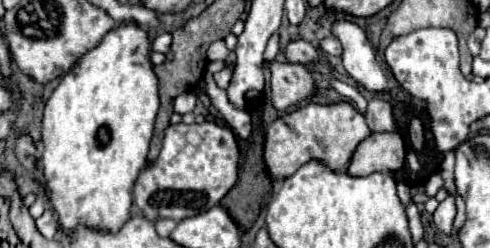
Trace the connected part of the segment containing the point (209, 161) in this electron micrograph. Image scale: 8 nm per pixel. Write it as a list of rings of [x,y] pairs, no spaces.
[[[177,123],[171,125],[165,131],[165,139],[163,139],[163,147],[159,157],[155,159],[155,163],[151,167],[145,167],[135,183],[133,195],[135,195],[135,205],[143,211],[143,215],[149,221],[157,221],[157,219],[187,219],[193,217],[197,213],[205,213],[211,207],[215,207],[225,195],[227,191],[235,185],[237,181],[237,163],[239,163],[239,145],[237,139],[233,135],[233,131],[229,127],[219,127],[215,123],[193,123],[193,125],[185,125],[185,123]]]

